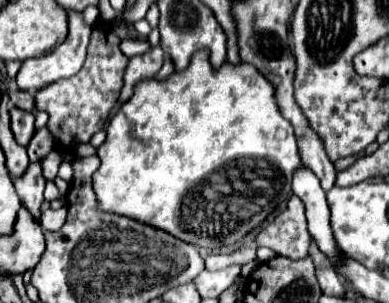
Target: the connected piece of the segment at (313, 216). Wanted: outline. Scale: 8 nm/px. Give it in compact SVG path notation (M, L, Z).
M302 167L296 171L292 181L292 191L298 195L306 207L306 219L308 219L308 231L316 239L318 247L330 257L332 263L338 261L340 247L334 241L332 227L330 227L330 209L326 207L326 193L318 183L318 177L308 171L308 167Z

